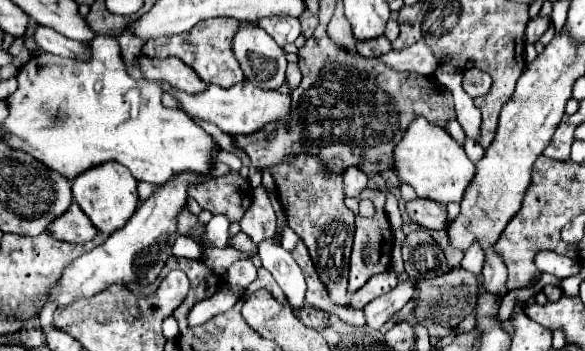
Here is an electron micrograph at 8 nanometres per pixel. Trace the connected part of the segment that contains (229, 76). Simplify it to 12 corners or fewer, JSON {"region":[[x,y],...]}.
{"region":[[206,19],[142,47],[178,57],[204,83],[232,87],[244,73],[232,55],[236,19]]}

